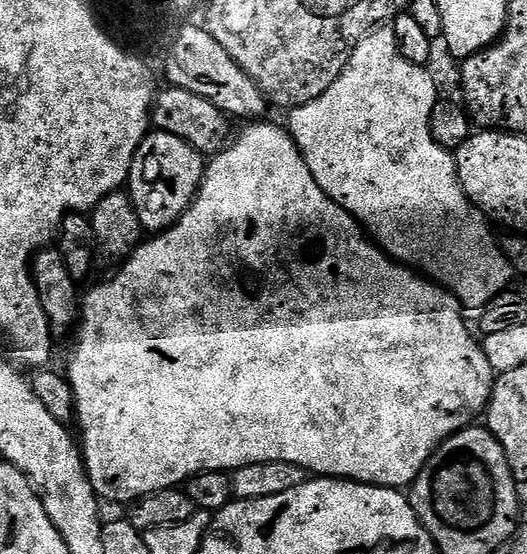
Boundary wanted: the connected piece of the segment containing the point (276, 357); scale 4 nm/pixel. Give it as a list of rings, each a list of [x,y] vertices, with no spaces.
[[[267,122],[248,123],[244,127],[247,129],[236,140],[234,137],[226,147],[210,157],[203,173],[203,181],[199,187],[198,196],[189,206],[189,210],[183,212],[182,218],[172,228],[144,239],[139,247],[126,260],[122,261],[121,267],[118,269],[120,272],[116,276],[111,276],[108,280],[93,285],[88,292],[84,291],[82,293],[81,319],[78,321],[77,331],[74,333],[74,336],[76,335],[75,345],[71,348],[71,357],[67,360],[65,375],[75,395],[75,420],[77,425],[79,424],[80,433],[78,432],[78,435],[81,437],[83,463],[87,465],[87,477],[91,480],[91,485],[95,487],[95,495],[99,497],[100,501],[120,500],[124,506],[127,506],[134,501],[142,500],[144,496],[152,496],[155,492],[163,492],[166,488],[179,488],[186,485],[191,477],[200,476],[202,472],[234,474],[238,468],[244,468],[250,464],[260,464],[261,462],[285,462],[302,468],[304,473],[314,474],[319,478],[357,480],[360,484],[377,484],[380,488],[407,490],[414,484],[423,467],[431,461],[431,457],[435,455],[435,451],[441,445],[451,436],[454,436],[455,433],[472,427],[474,420],[471,419],[474,416],[482,417],[484,415],[491,397],[491,387],[495,385],[497,373],[492,368],[482,343],[477,339],[477,336],[475,340],[474,334],[467,329],[467,320],[462,316],[464,313],[461,311],[461,305],[457,297],[436,281],[424,278],[418,271],[392,260],[378,244],[368,239],[359,221],[354,216],[350,216],[344,208],[334,204],[321,190],[321,186],[317,186],[317,182],[305,162],[303,153],[295,145],[295,140],[290,131],[286,127],[278,128],[275,124],[263,123]]]

